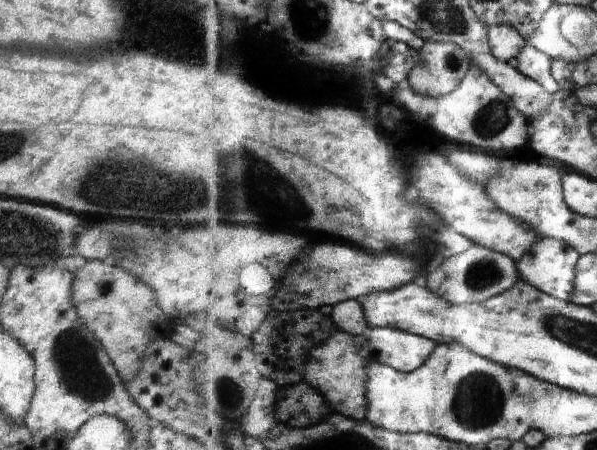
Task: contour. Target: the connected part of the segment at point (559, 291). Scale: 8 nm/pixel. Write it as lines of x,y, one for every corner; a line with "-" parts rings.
543,237
519,262
520,272
526,281
547,294
573,303
576,295
577,267
581,257
580,251
569,243
551,237

